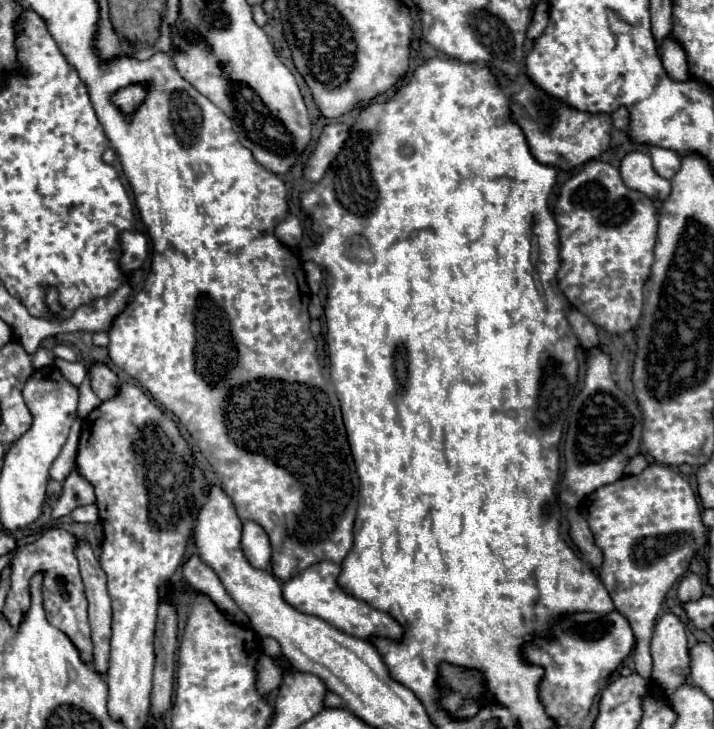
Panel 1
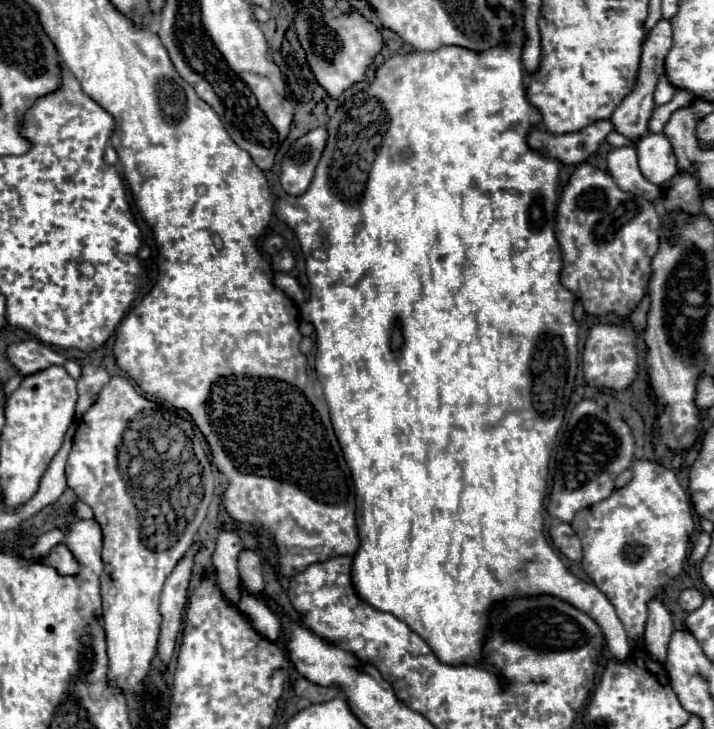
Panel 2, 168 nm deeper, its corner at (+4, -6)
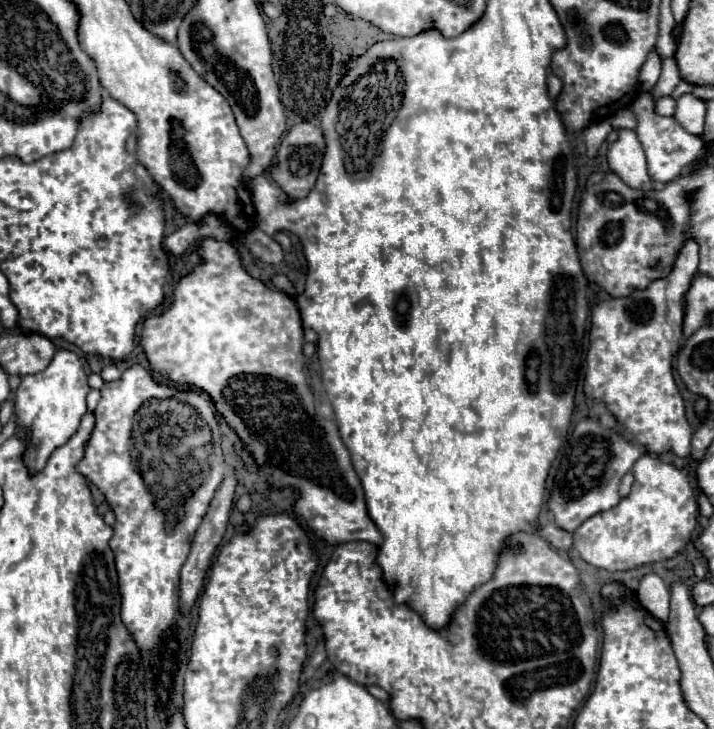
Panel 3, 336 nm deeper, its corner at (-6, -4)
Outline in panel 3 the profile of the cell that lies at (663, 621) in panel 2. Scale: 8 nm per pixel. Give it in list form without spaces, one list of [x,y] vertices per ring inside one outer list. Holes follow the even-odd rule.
[[[654,573],[644,575],[640,579],[640,587],[636,591],[636,597],[646,611],[650,611],[656,619],[666,623],[666,617],[670,611],[670,593],[658,575],[654,575]]]

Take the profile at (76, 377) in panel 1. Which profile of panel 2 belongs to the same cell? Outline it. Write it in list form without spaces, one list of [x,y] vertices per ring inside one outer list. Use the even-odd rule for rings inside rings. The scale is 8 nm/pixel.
[[[22,341],[8,347],[8,359],[18,367],[20,375],[32,375],[50,365],[64,365],[64,355],[48,349],[40,341]]]

